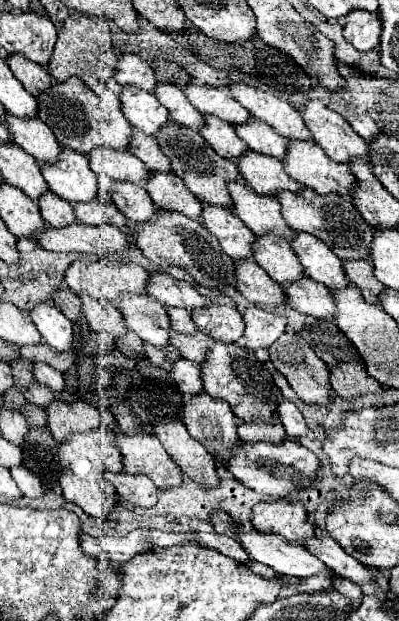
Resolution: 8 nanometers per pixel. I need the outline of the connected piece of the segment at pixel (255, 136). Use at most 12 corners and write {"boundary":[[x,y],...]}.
{"boundary":[[250,116],[234,130],[248,148],[282,160],[288,142]]}

